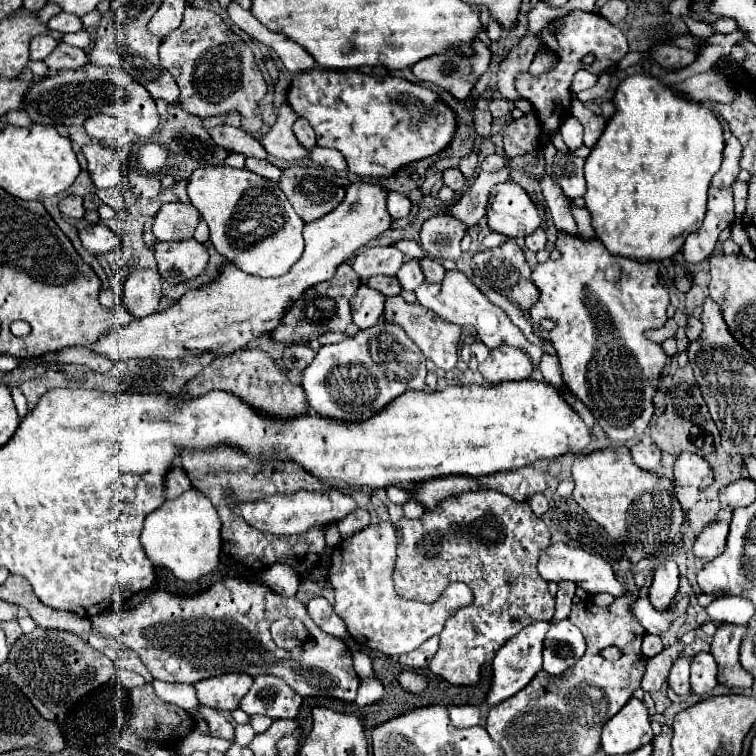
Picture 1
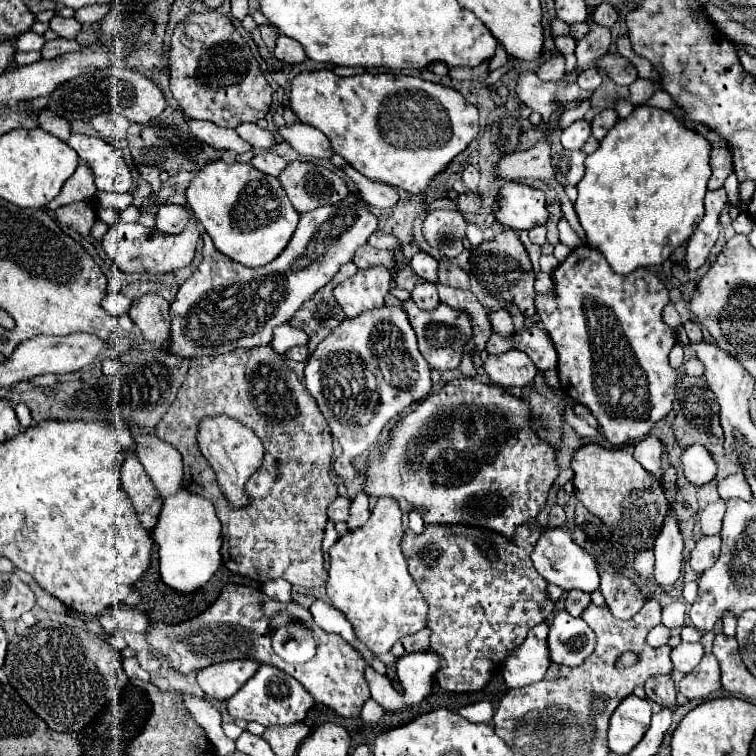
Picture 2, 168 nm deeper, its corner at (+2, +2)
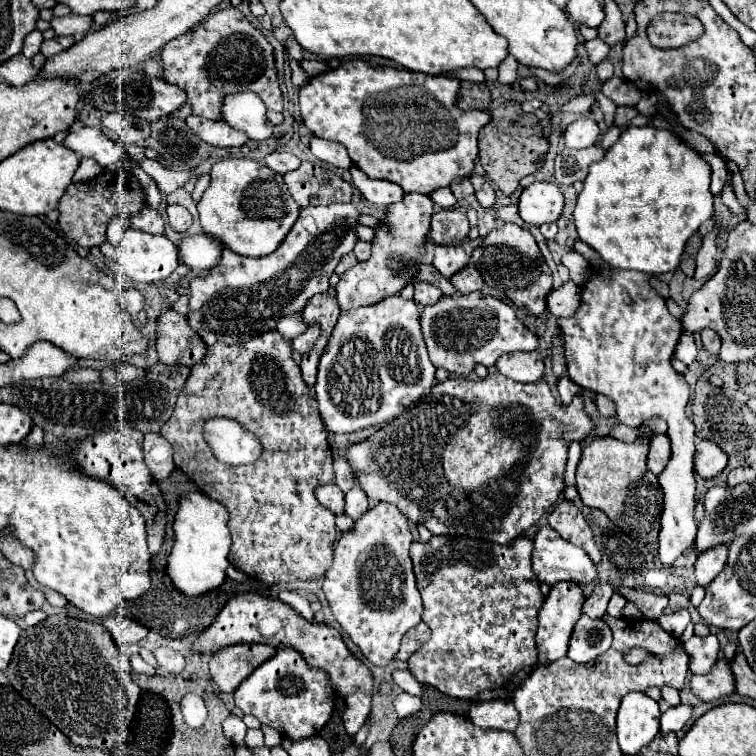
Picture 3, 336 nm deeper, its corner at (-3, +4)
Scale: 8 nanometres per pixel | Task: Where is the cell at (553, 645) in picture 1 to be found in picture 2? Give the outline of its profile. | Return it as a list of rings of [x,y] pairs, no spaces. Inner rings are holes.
[[[559,611],[551,621],[549,651],[551,661],[567,667],[581,665],[595,649],[595,633],[583,619]]]

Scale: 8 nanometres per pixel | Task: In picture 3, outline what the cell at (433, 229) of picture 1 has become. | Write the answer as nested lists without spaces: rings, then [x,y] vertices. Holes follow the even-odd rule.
[[[442,209],[432,215],[430,237],[436,245],[458,245],[468,237],[470,223],[460,209]]]

